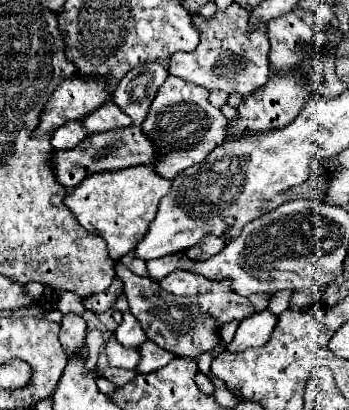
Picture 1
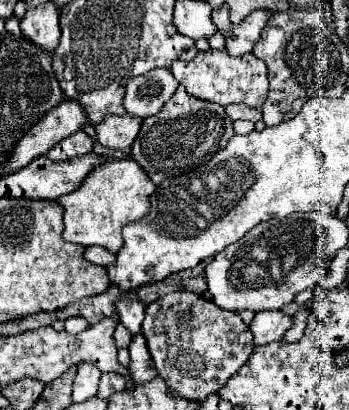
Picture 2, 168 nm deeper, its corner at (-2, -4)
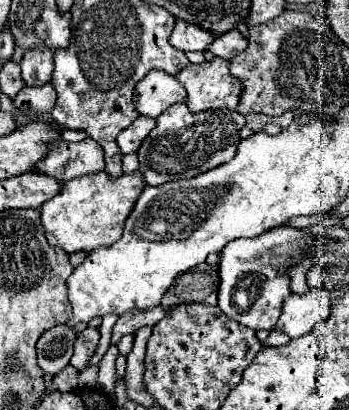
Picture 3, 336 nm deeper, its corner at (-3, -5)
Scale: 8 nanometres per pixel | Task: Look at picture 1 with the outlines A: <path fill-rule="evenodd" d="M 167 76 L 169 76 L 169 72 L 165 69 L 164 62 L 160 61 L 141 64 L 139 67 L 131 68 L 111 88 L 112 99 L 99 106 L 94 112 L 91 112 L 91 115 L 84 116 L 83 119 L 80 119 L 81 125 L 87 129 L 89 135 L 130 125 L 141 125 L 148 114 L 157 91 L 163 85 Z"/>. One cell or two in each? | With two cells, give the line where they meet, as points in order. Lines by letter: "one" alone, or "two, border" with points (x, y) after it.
A: two, border (110, 100), (131, 120), (132, 124)

